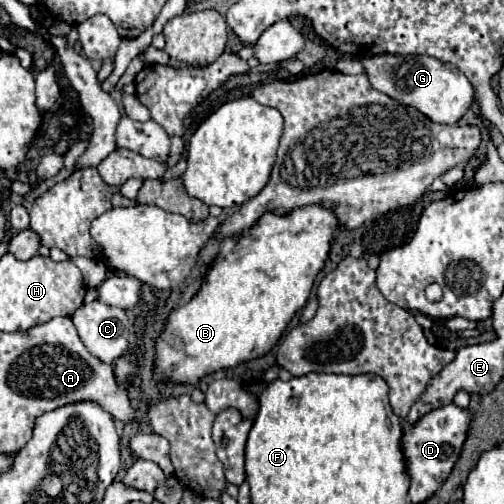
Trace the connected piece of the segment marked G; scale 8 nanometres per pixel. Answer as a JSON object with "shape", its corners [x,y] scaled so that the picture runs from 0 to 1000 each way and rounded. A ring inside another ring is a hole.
{"shape":[[[742,109],[722,113],[726,149],[742,177],[766,185],[770,192],[825,212],[861,244],[901,248],[940,204],[940,173],[929,153],[901,129],[873,125],[849,109]]]}

